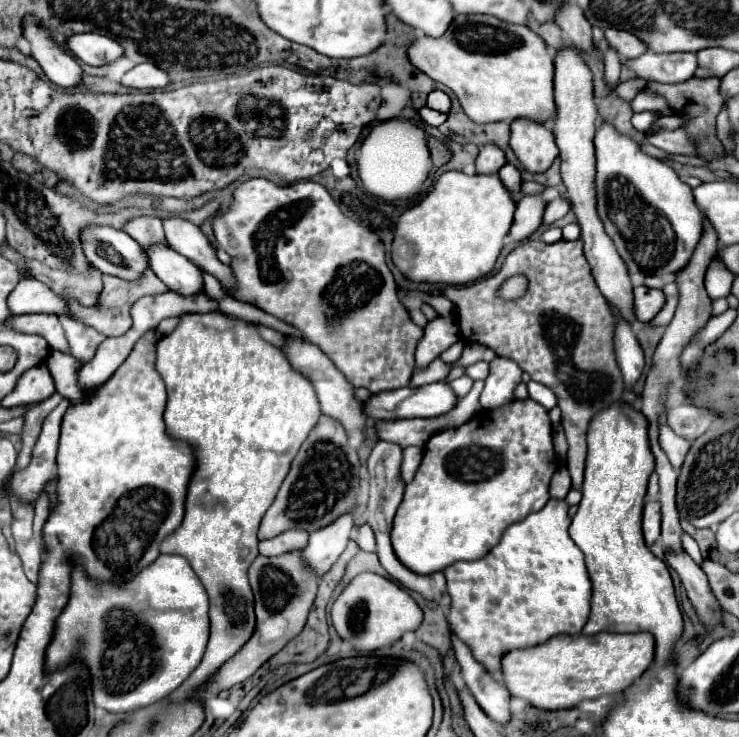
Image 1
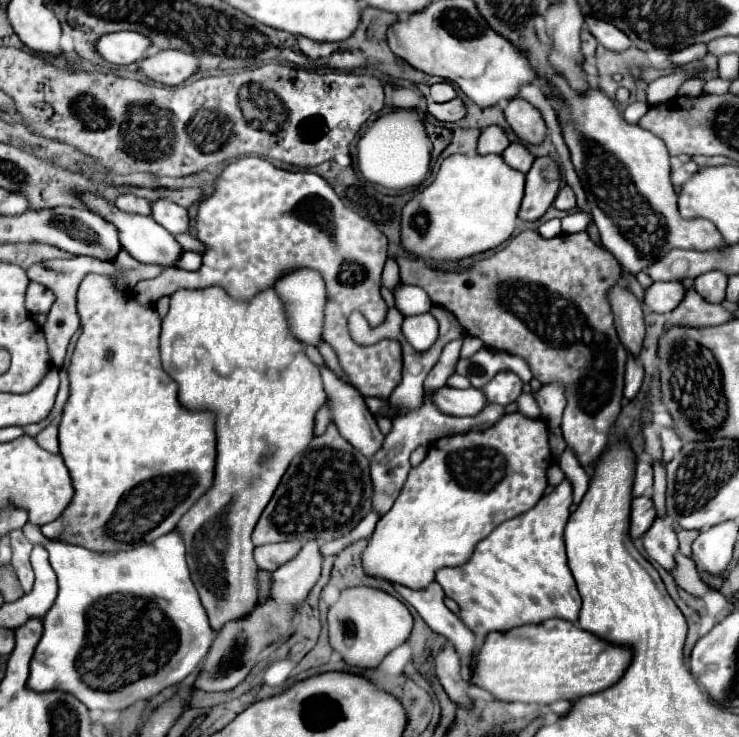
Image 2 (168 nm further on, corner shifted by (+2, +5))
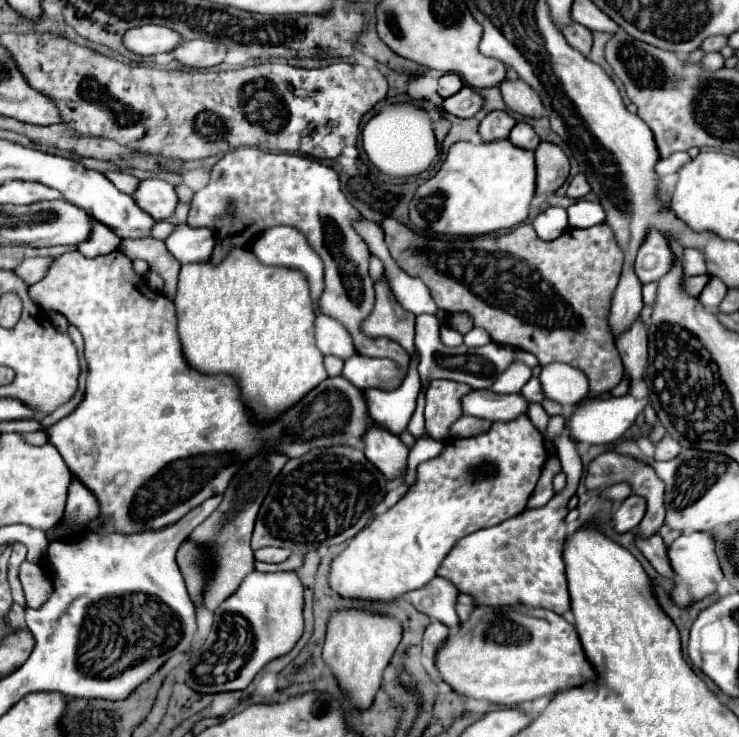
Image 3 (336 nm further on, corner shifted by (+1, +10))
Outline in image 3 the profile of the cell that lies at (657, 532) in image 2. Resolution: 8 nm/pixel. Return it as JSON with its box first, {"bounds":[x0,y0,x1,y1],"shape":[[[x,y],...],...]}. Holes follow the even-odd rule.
{"bounds":[585,452,665,532],"shape":[[[603,452],[599,454],[595,460],[589,462],[587,466],[587,476],[585,476],[585,486],[587,490],[599,490],[599,488],[609,488],[613,484],[619,484],[619,482],[627,482],[633,490],[633,494],[637,496],[643,496],[647,500],[647,512],[645,512],[645,518],[641,520],[641,524],[637,526],[639,532],[657,532],[657,528],[665,522],[665,506],[663,506],[663,490],[665,490],[665,484],[657,478],[655,470],[641,462],[641,460],[635,460],[633,456],[621,456],[617,452]]]}

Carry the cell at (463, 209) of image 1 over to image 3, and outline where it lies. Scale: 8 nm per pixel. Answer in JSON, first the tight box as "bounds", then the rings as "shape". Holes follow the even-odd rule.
{"bounds":[409,138,535,234],"shape":[[[507,138],[493,140],[493,142],[455,142],[449,148],[445,162],[441,164],[439,172],[423,182],[411,204],[409,204],[409,218],[415,230],[433,230],[439,234],[487,234],[495,230],[513,228],[525,222],[529,214],[529,204],[535,196],[535,154],[533,150],[523,150],[511,144]]]}

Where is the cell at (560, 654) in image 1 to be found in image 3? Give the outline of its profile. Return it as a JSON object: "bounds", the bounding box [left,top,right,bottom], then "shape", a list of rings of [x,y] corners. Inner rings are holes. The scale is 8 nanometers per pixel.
{"bounds":[435,606,595,706],"shape":[[[475,606],[457,634],[449,634],[437,648],[435,668],[457,696],[519,706],[543,694],[595,680],[575,628],[559,614],[543,608]]]}

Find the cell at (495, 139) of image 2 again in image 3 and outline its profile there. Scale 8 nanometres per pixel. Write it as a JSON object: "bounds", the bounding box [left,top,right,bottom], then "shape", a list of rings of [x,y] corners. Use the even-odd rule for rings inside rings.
{"bounds":[479,110,515,142],"shape":[[[495,110],[495,112],[489,112],[483,120],[481,120],[481,126],[479,126],[479,134],[485,142],[491,142],[491,140],[499,140],[499,138],[507,138],[511,128],[515,126],[515,120],[503,112],[503,110]]]}

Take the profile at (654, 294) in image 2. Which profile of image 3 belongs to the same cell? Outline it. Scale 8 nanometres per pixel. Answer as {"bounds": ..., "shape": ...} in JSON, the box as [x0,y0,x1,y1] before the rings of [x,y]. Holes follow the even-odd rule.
{"bounds":[685,274,709,296],"shape":[[[703,274],[703,276],[693,276],[693,278],[685,278],[685,290],[687,290],[691,296],[699,296],[707,282],[709,282],[709,276],[707,276],[707,274]]]}

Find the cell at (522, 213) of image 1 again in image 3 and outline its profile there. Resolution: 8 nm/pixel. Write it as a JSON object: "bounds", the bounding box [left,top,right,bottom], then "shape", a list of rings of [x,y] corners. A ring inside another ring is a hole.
{"bounds":[535,142,569,194],"shape":[[[541,142],[535,150],[537,164],[537,194],[555,192],[563,186],[569,176],[569,158],[567,154],[551,142]]]}

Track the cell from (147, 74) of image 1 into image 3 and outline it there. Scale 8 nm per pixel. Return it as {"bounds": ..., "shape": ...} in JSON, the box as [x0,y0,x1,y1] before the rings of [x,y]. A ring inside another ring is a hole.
{"bounds":[171,40,227,68],"shape":[[[185,40],[171,56],[181,62],[183,68],[211,68],[225,60],[227,46],[213,40]]]}

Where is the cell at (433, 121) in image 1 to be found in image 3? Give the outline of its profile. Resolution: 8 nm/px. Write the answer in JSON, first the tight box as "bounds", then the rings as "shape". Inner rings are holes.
{"bounds":[443,86,483,118],"shape":[[[463,86],[457,94],[449,96],[445,102],[443,102],[443,108],[453,114],[453,116],[459,116],[459,118],[473,118],[481,108],[483,108],[483,96],[475,90],[475,88],[469,88],[469,86]]]}

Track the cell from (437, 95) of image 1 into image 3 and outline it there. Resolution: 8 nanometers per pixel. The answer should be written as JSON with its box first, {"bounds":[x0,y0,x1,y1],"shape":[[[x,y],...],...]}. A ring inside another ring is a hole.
{"bounds":[439,74,463,98],"shape":[[[445,74],[439,78],[439,94],[443,98],[457,94],[461,88],[463,88],[463,80],[457,74]]]}

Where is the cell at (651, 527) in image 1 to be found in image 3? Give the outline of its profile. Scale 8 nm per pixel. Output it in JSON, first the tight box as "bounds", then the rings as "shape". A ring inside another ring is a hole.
{"bounds":[613,494,645,534],"shape":[[[631,494],[627,500],[621,502],[621,506],[615,510],[613,514],[613,528],[615,532],[623,534],[623,532],[631,532],[637,528],[639,520],[643,518],[643,512],[645,512],[645,506],[643,500],[639,500],[639,496]]]}

